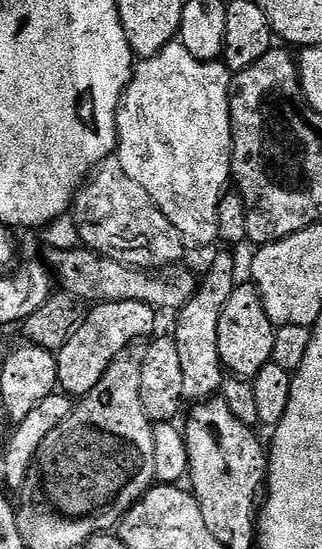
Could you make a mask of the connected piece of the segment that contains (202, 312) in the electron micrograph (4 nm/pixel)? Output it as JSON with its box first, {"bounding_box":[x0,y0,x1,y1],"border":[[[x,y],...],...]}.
{"bounding_box":[171,250,237,402],"border":[[[221,250],[209,264],[205,277],[200,277],[197,291],[176,313],[177,329],[171,332],[179,352],[179,367],[183,370],[182,397],[189,402],[200,402],[216,397],[221,391],[223,365],[219,358],[219,314],[227,298],[231,298],[235,287],[233,271],[237,264],[233,261],[232,251]]]}

